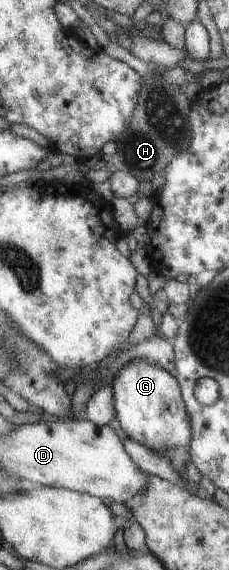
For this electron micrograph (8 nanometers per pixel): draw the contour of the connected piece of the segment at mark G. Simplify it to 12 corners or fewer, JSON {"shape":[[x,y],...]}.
{"shape":[[129,360],[110,386],[127,437],[158,456],[188,451],[174,376]]}

